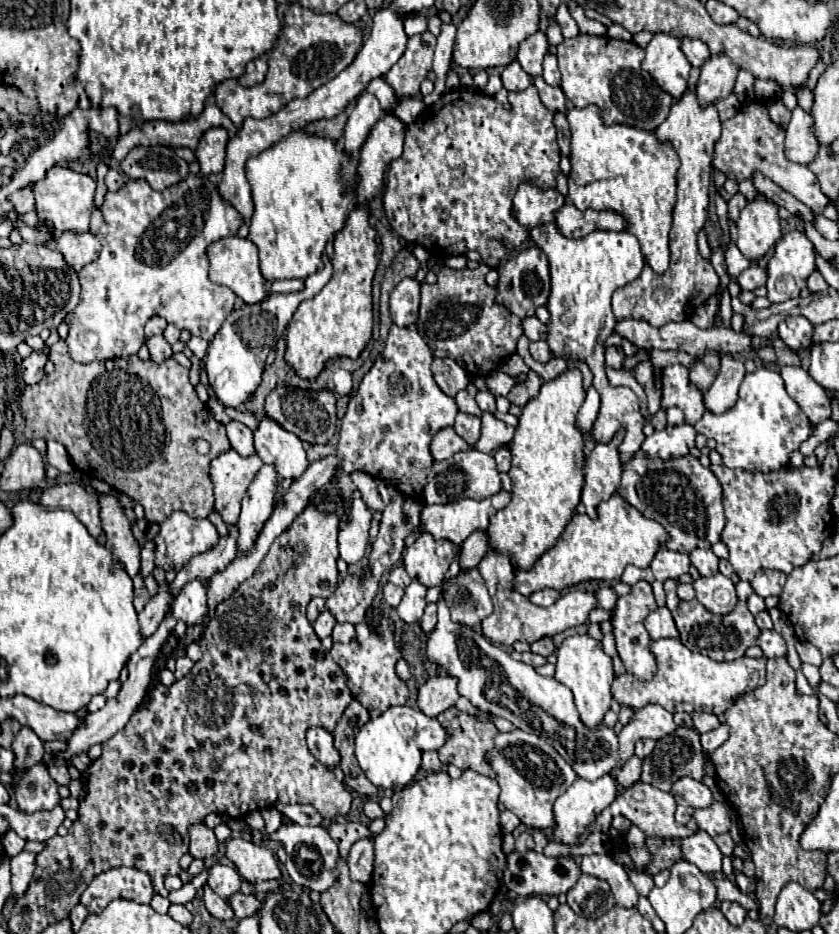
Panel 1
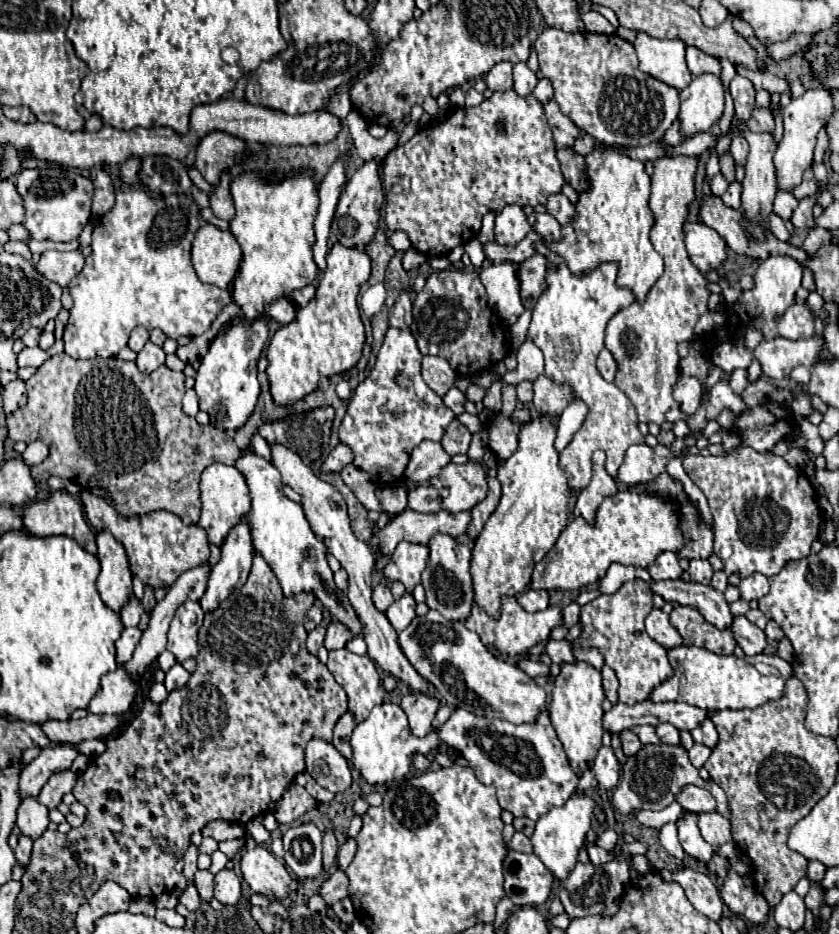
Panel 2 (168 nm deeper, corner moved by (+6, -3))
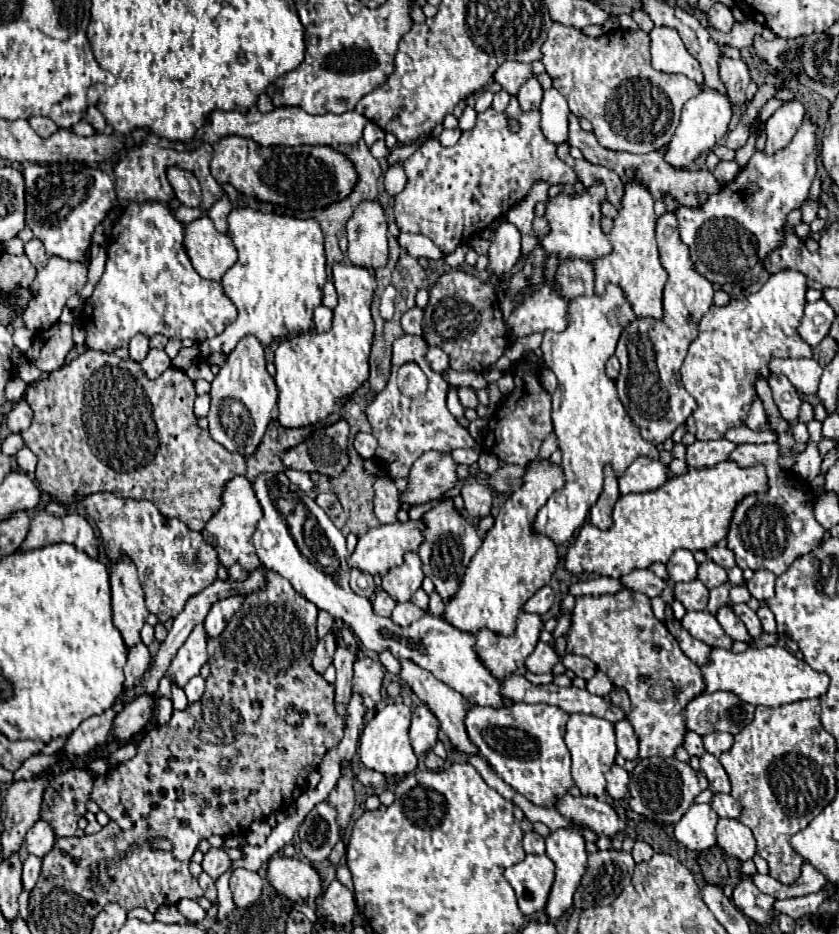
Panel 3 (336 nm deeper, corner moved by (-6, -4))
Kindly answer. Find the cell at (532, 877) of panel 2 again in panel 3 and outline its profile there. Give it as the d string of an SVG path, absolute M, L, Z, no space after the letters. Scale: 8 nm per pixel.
M526 854L526 858L514 866L510 866L504 876L516 892L518 906L522 914L530 916L534 912L544 910L550 888L554 884L556 866L548 856Z

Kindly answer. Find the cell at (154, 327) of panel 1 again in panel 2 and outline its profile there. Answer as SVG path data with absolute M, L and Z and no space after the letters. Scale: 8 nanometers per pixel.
M136 327L132 333L130 333L130 341L128 341L128 347L132 349L132 351L140 351L142 347L144 347L144 343L148 341L148 329L144 329L144 327Z

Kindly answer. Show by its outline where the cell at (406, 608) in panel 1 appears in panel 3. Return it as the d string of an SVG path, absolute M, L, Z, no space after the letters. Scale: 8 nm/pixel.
M404 602L404 604L398 604L392 612L392 622L398 624L398 626L410 626L412 622L420 620L420 616L424 616L426 612L422 608L416 608L416 604L412 602Z

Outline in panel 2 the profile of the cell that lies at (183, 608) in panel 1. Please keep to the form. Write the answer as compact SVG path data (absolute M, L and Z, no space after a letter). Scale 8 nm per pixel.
M188 601L176 609L176 615L170 623L168 631L168 645L166 649L176 657L176 663L184 663L198 655L196 635L202 627L204 611L200 611L200 603Z

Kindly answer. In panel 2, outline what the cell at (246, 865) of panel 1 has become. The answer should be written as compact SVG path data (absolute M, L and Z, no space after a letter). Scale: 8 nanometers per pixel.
M266 847L242 851L240 869L252 891L268 899L284 899L290 895L292 877L282 861L278 861Z

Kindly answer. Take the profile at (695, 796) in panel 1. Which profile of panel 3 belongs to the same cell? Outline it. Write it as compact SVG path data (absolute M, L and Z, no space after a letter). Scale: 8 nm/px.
M714 794L710 804L712 804L712 810L722 818L738 818L740 816L740 804L730 794Z

